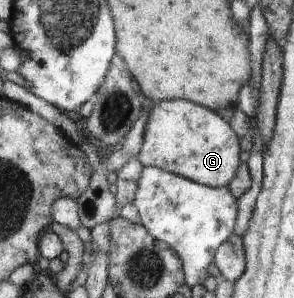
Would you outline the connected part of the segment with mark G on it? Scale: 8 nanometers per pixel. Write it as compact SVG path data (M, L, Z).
M184 99L160 101L151 106L142 146L137 157L144 167L158 167L201 185L218 188L228 186L241 166L238 136L232 132L228 121L224 122L217 111Z

